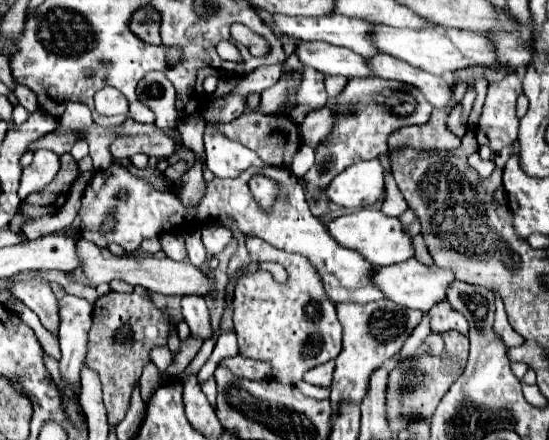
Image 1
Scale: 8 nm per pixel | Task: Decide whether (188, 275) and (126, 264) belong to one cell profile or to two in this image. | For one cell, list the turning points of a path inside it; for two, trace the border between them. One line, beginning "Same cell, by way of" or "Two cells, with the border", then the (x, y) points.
Same cell, by way of (157, 270)

